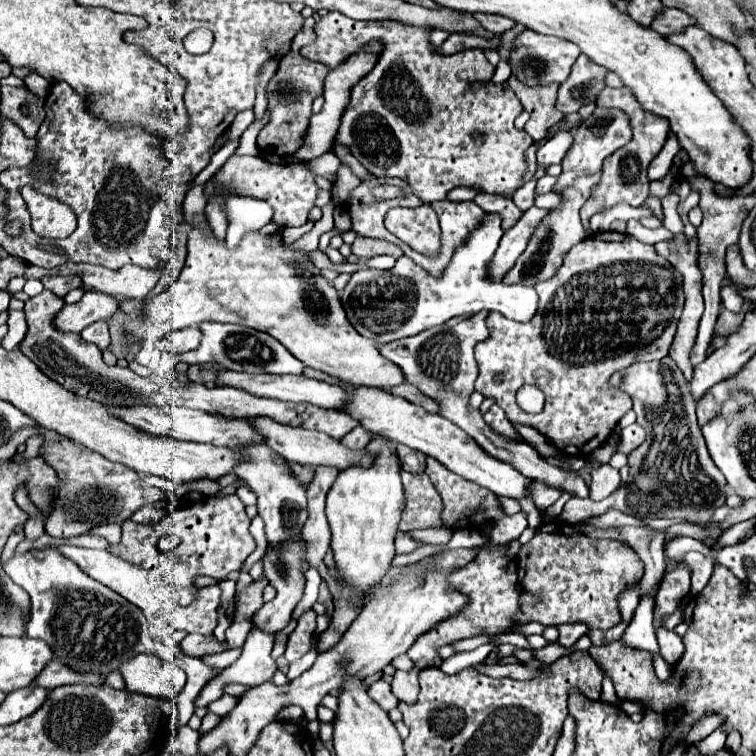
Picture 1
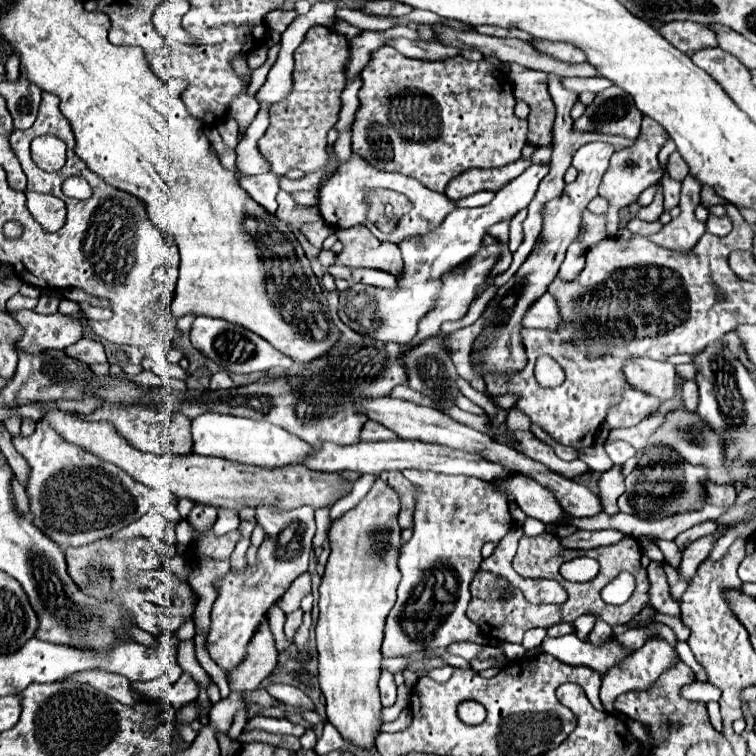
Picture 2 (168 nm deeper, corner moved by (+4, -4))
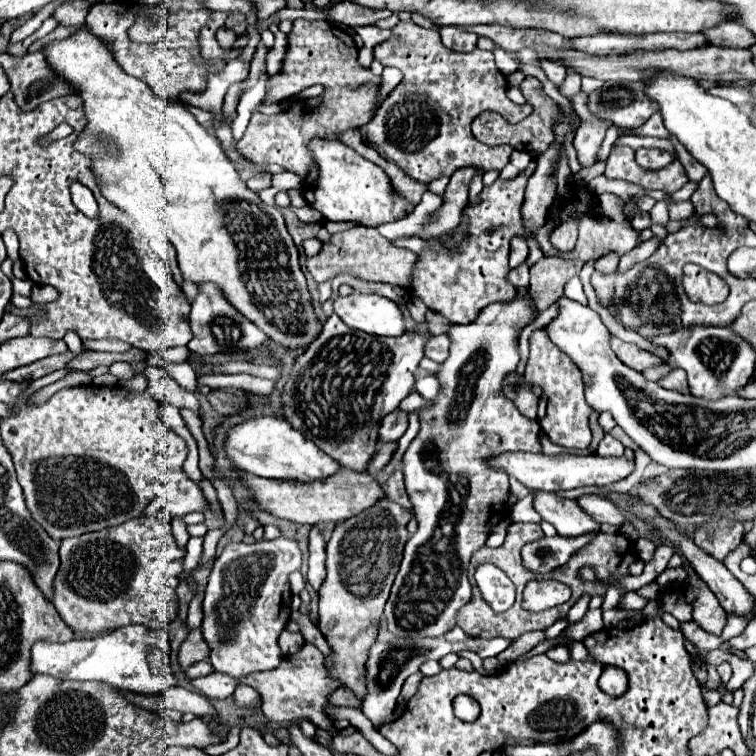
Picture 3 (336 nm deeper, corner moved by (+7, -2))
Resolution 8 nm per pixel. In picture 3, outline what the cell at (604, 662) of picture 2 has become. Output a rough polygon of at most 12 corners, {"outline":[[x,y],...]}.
{"outline":[[554,646],[546,652],[554,662],[570,660],[570,646]]}

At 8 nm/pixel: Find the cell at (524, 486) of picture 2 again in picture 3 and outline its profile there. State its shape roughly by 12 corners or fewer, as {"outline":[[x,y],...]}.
{"outline":[[534,490],[534,510],[560,536],[600,526],[576,504]]}

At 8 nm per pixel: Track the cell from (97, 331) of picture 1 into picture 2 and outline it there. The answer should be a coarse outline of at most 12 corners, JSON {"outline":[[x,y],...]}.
{"outline":[[81,338],[63,350],[83,364],[103,364],[107,354],[97,340]]}

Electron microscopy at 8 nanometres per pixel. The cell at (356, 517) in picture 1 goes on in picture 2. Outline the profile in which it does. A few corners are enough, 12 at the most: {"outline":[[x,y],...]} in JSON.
{"outline":[[385,482],[331,530],[319,686],[343,738],[381,726],[399,500]]}

